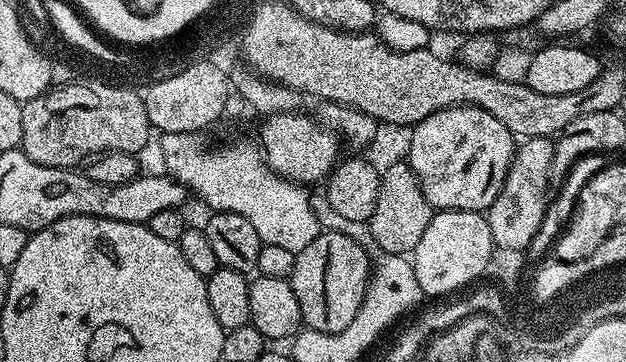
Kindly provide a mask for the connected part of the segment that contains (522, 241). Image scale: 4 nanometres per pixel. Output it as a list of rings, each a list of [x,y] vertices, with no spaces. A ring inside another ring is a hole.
[[[550,138],[526,139],[514,150],[504,184],[487,212],[491,237],[498,248],[521,253],[536,237],[545,219],[552,157],[553,143]]]

